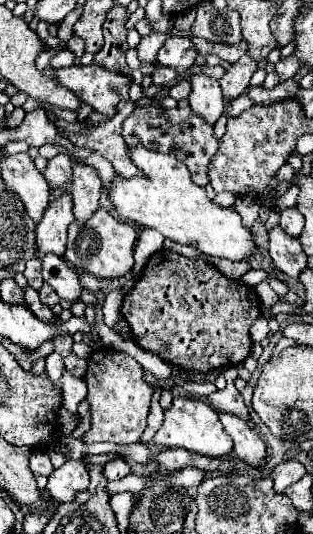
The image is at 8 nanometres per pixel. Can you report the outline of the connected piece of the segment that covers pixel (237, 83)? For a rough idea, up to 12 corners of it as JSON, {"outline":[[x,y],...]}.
{"outline":[[248,54],[220,78],[224,96],[238,98],[258,62]]}

